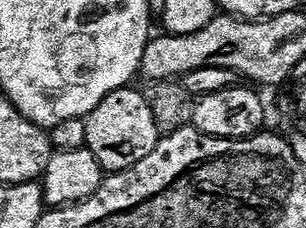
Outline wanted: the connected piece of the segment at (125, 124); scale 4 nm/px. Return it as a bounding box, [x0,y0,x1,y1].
[84,86,162,173]

